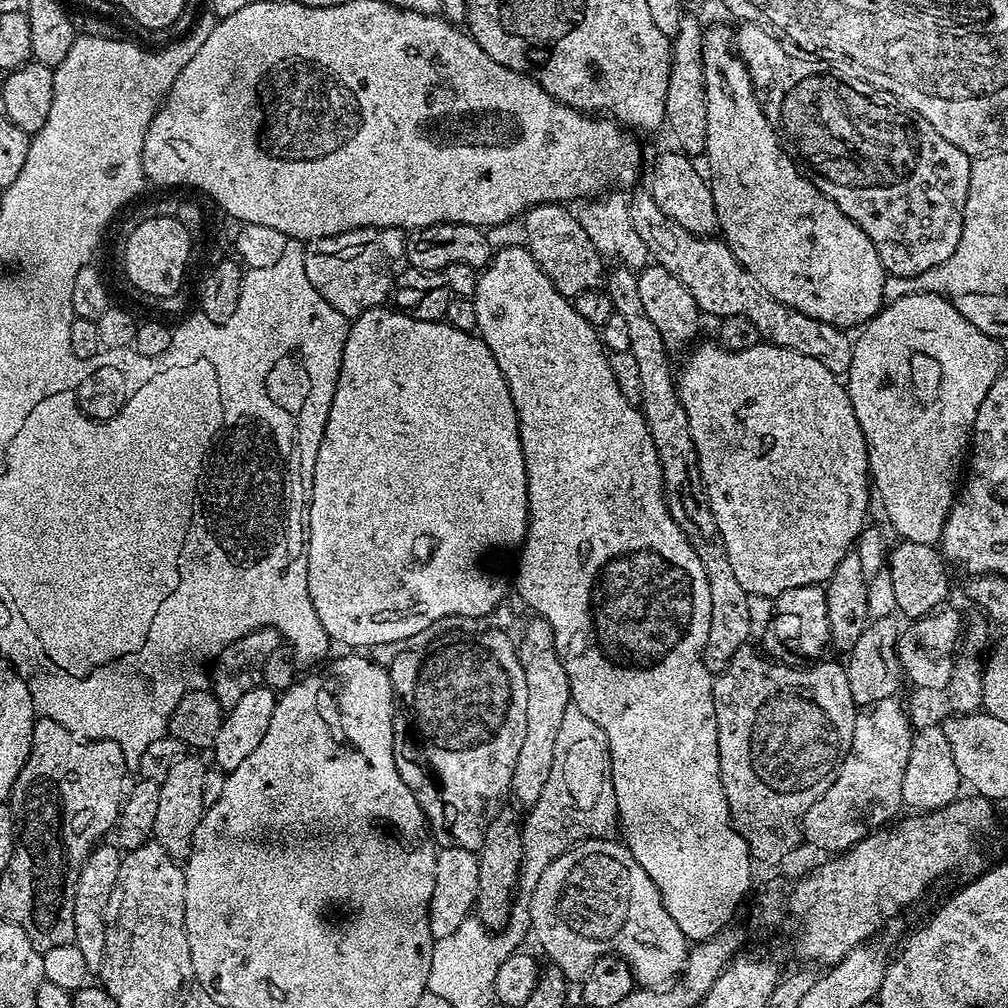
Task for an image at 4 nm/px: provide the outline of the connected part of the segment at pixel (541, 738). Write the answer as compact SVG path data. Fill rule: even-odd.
M532 618L524 628L524 641L519 641L518 651L522 674L526 674L526 738L522 741L518 763L514 766L511 795L514 800L516 796L517 805L531 806L542 798L542 790L550 779L550 769L554 767L554 745L562 718L566 718L566 710L572 704L572 695L570 678L566 678L566 670L556 653L554 630L550 622Z

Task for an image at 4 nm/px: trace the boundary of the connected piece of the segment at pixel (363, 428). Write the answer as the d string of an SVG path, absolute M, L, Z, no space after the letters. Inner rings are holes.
M381 306L381 307L378 307L378 308L371 308L371 309L370 309L370 310L366 310L366 311L365 311L365 312L364 312L364 313L363 313L363 314L362 314L362 315L361 315L361 316L357 316L357 317L355 317L355 319L353 319L353 320L352 320L352 321L351 321L351 323L349 323L349 325L348 325L348 337L347 337L347 338L346 338L346 346L345 346L345 347L344 347L344 349L343 349L343 350L342 350L342 366L341 366L341 367L340 367L340 373L339 373L339 374L338 374L338 386L337 386L337 387L336 387L336 389L335 389L335 390L334 390L334 402L333 402L333 403L332 403L332 405L331 405L331 406L330 406L330 414L329 414L329 415L328 415L328 417L327 417L327 418L326 418L326 430L325 430L325 431L324 431L324 433L323 433L323 434L322 434L322 442L321 442L321 443L320 443L320 445L319 445L319 446L318 446L318 458L317 458L317 459L316 459L316 461L315 461L315 462L314 462L314 478L313 478L313 479L312 479L312 500L311 500L311 501L310 501L310 503L309 503L309 504L308 504L308 589L309 589L309 590L310 590L310 602L314 602L314 614L318 614L318 622L322 622L322 626L323 626L323 627L324 627L324 629L325 629L325 630L326 630L326 634L327 634L327 635L328 635L328 639L329 639L329 641L332 641L332 642L335 642L335 643L336 643L336 640L337 640L337 642L338 642L338 643L340 643L340 644L345 644L345 646L346 646L346 647L348 647L348 648L345 648L345 649L348 649L348 650L371 650L371 649L372 649L372 648L373 648L373 647L374 647L374 646L378 646L378 645L379 645L379 644L385 644L385 643L386 643L386 642L398 642L398 641L399 641L399 640L403 640L403 641L405 641L405 642L408 642L408 641L411 641L411 640L410 640L410 638L411 638L411 636L416 636L416 635L418 635L418 634L419 634L419 632L424 632L424 631L426 631L426 630L427 630L427 628L428 628L428 627L430 627L430 626L431 626L431 624L436 624L436 623L438 623L438 622L439 622L439 620L444 620L444 619L446 619L446 618L447 618L447 616L484 616L484 618L488 618L488 617L491 617L491 615L492 615L492 613L493 613L493 612L495 612L495 611L496 611L496 609L497 609L497 608L499 608L499 607L500 607L500 605L501 605L501 604L503 604L503 603L505 603L505 600L506 600L506 597L507 597L507 596L504 596L504 595L506 595L506 594L507 594L507 592L510 592L510 561L511 561L511 560L512 560L512 559L513 559L513 557L515 557L515 556L516 556L516 555L517 555L517 553L519 553L519 551L520 551L520 549L521 549L521 547L522 547L522 545L523 545L523 542L524 542L524 535L526 535L526 534L527 534L527 532L528 532L528 479L527 479L527 478L526 478L526 462L525 462L525 461L524 461L524 455L523 455L523 454L522 454L522 442L521 442L521 441L520 441L520 427L519 427L519 426L518 426L518 414L517 414L517 413L516 413L516 407L515 407L515 406L514 406L514 402L513 402L513 401L512 401L512 399L511 399L511 398L510 398L510 386L506 386L506 378L505 378L505 377L504 377L504 375L503 375L503 374L502 374L502 370L498 370L498 362L494 362L494 354L490 354L490 346L486 346L486 342L485 342L485 341L484 341L484 340L482 340L482 339L480 339L480 337L479 337L479 335L476 335L476 334L473 334L473 333L470 333L470 332L463 332L463 331L462 331L462 330L458 330L458 329L457 329L457 328L455 328L455 327L454 327L454 326L450 326L450 325L449 325L449 324L447 324L447 323L446 323L446 322L441 322L441 321L439 321L439 320L419 320L419 319L418 319L418 318L410 318L410 317L409 317L409 316L407 316L407 314L405 314L405 313L404 313L404 312L397 312L397 311L396 311L396 309L395 309L395 307L392 307L392 306Z

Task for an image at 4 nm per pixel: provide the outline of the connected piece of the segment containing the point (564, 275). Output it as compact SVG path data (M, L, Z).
M536 204L524 213L528 253L538 266L554 282L556 289L569 298L582 294L582 290L600 288L606 280L605 257L590 242L586 230L582 230L580 217L571 207L564 204Z

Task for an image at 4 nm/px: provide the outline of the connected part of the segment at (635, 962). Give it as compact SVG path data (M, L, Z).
M593 838L581 840L578 844L565 850L561 856L554 858L538 886L534 886L531 896L527 897L530 914L530 932L540 943L540 948L549 956L551 963L570 982L583 981L584 977L603 956L617 955L624 957L632 965L637 985L659 989L681 975L684 965L688 963L690 941L678 930L678 922L666 914L658 886L650 882L650 874L634 860L634 854L619 839Z

